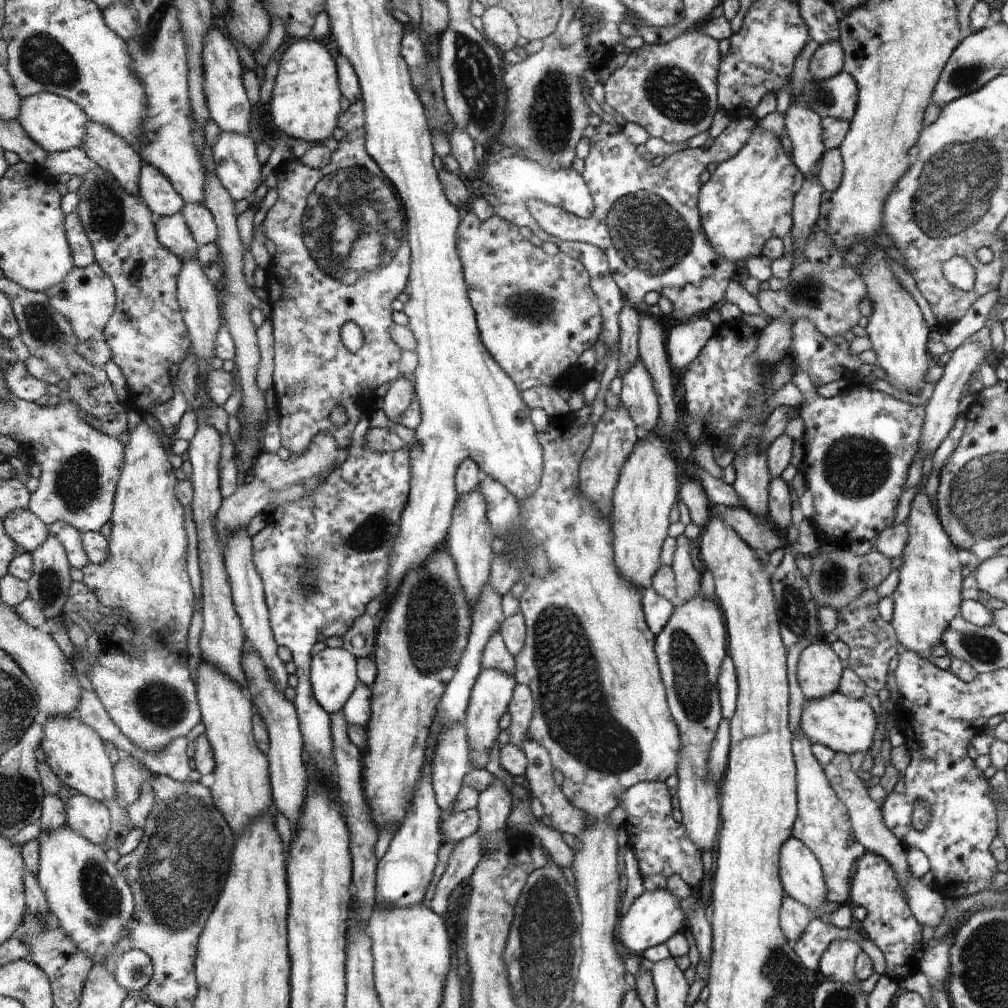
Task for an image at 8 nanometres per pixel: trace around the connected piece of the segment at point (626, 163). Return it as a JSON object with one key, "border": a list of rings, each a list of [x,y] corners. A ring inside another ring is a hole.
{"border":[[[753,117],[731,118],[727,128],[707,143],[706,150],[703,147],[695,149],[686,147],[666,157],[660,165],[654,166],[638,153],[636,144],[624,134],[623,128],[618,124],[612,125],[604,121],[595,128],[595,134],[589,138],[590,150],[583,160],[585,167],[581,174],[593,196],[595,204],[593,215],[585,219],[538,199],[530,199],[526,206],[539,227],[549,235],[563,241],[589,242],[602,249],[608,258],[610,274],[626,302],[636,308],[644,296],[654,290],[672,302],[674,311],[670,315],[676,322],[689,321],[692,317],[696,317],[696,314],[706,313],[710,308],[714,309],[714,304],[724,298],[726,286],[736,270],[732,261],[723,257],[713,247],[704,232],[698,205],[699,192],[703,186],[700,174],[706,170],[710,162],[716,160],[716,164],[720,164],[732,158],[750,138],[756,126],[757,120]]]}

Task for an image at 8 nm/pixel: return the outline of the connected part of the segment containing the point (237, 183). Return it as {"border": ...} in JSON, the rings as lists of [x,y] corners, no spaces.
{"border":[[[226,131],[220,133],[212,146],[212,156],[216,166],[214,170],[235,201],[248,198],[260,185],[258,182],[262,166],[256,158],[255,147],[255,142],[248,135]]]}

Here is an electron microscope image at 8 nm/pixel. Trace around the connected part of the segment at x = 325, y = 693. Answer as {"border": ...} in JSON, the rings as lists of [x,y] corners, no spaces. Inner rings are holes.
{"border":[[[327,647],[316,654],[310,668],[315,699],[329,714],[346,706],[359,686],[358,660],[344,647]]]}

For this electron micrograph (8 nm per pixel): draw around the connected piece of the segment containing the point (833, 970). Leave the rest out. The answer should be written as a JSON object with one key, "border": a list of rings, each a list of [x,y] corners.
{"border":[[[835,940],[820,957],[818,971],[821,979],[830,978],[838,984],[854,982],[855,960],[861,952],[861,946],[856,941]]]}

